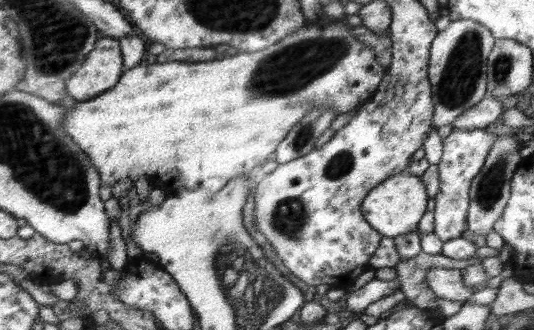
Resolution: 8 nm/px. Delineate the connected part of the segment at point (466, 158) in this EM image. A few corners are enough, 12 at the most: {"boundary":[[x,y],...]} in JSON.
{"boundary":[[453,128],[438,163],[433,231],[467,230],[469,188],[498,135]]}

